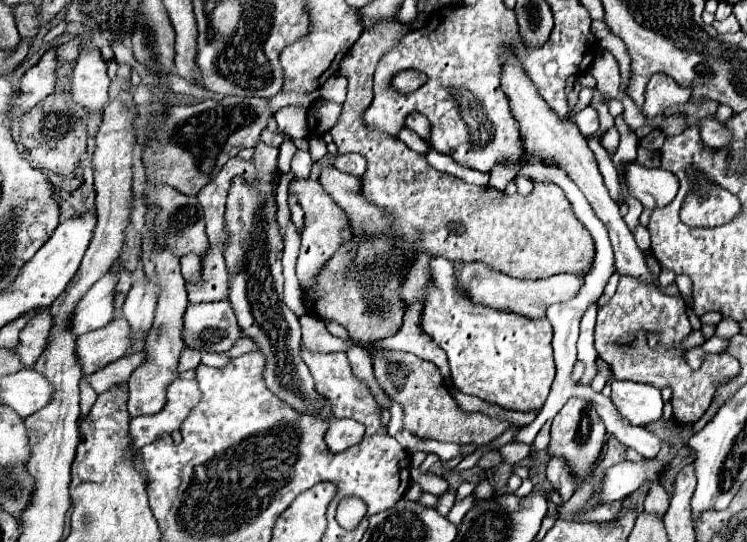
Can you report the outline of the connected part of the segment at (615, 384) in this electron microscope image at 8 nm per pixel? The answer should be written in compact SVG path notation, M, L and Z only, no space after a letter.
M612 381L612 403L630 425L646 425L662 417L660 389L632 381Z

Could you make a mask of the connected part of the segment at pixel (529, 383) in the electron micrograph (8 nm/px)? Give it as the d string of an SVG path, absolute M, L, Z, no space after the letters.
M430 257L428 285L420 305L420 329L446 351L452 383L458 391L510 411L528 413L542 409L556 375L550 345L552 325L548 319L500 313L468 301L456 289L452 263L444 257Z

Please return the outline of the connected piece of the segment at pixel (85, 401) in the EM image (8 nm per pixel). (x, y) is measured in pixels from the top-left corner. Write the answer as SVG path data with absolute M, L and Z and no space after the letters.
M84 375L82 381L80 381L80 409L82 409L82 417L90 411L90 407L92 407L94 401L96 401L96 391L94 391L92 385L86 381L86 377L88 377L88 375Z

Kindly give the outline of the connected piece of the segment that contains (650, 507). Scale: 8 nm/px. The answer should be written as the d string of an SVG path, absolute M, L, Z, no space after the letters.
M650 483L650 491L648 491L646 501L644 501L644 511L662 515L662 513L666 513L668 503L670 503L670 499L668 499L664 487L660 483Z

